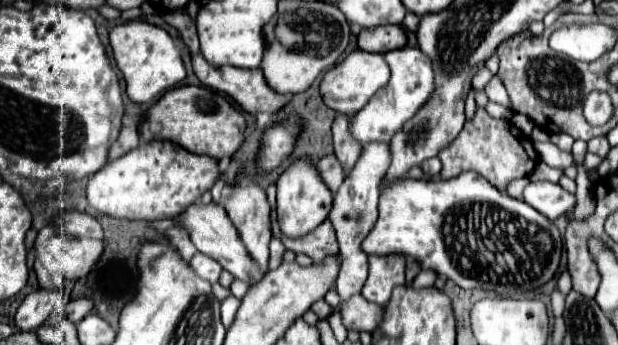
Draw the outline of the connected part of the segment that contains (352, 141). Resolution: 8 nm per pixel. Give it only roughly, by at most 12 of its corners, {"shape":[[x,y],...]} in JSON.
{"shape":[[338,114],[332,126],[334,154],[346,174],[360,156],[350,118]]}

